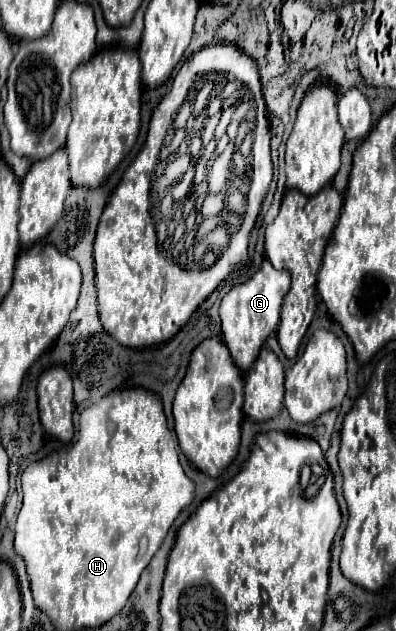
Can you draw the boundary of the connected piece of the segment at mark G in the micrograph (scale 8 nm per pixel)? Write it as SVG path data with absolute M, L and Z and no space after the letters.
M268 260L260 266L260 270L248 278L246 282L234 286L220 304L220 318L222 318L222 340L228 346L234 364L248 372L248 368L254 364L256 356L260 354L266 338L278 328L280 322L280 306L288 292L290 276L284 270L276 270Z

